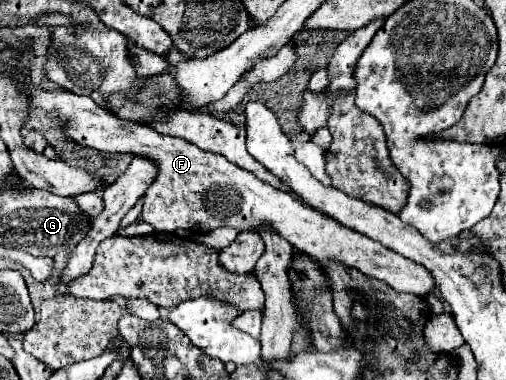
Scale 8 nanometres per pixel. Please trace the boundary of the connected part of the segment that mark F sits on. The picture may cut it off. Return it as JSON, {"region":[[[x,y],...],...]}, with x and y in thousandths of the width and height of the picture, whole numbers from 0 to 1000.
{"region":[[[57,211],[49,242],[69,279],[93,295],[117,289],[121,326],[132,332],[140,363],[152,379],[184,384],[208,400],[263,400],[310,426],[314,463],[287,505],[279,558],[279,574],[294,584],[310,611],[342,616],[350,600],[366,600],[377,616],[401,616],[437,595],[457,595],[472,600],[472,611],[484,611],[508,605],[508,589],[532,589],[532,600],[540,600],[551,621],[563,621],[563,632],[571,632],[587,658],[611,668],[630,689],[670,684],[682,700],[706,705],[709,716],[769,747],[785,768],[848,779],[856,763],[864,763],[864,747],[856,747],[856,726],[848,726],[848,711],[832,705],[832,695],[820,695],[816,684],[761,653],[721,616],[682,600],[630,553],[623,558],[619,547],[603,547],[595,532],[587,537],[575,511],[524,484],[504,458],[445,421],[445,411],[437,405],[405,400],[358,363],[322,358],[275,321],[243,316],[219,289],[188,274],[176,253],[152,253],[136,237],[93,242],[81,232],[65,232]]]}

